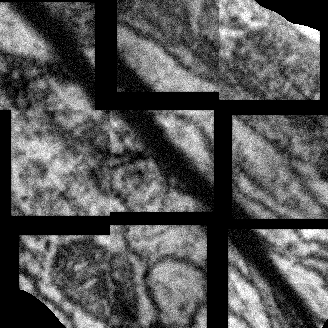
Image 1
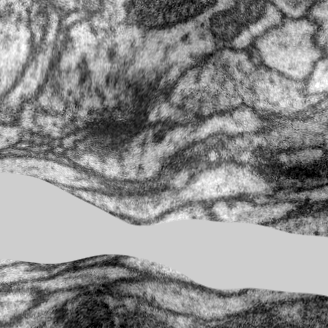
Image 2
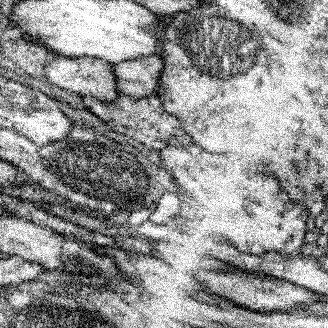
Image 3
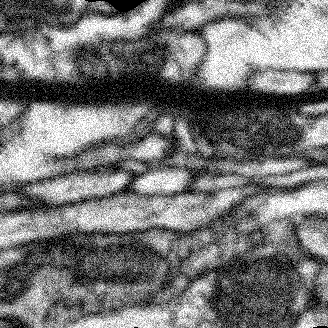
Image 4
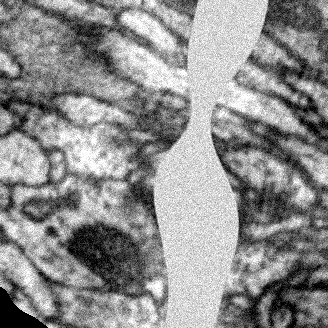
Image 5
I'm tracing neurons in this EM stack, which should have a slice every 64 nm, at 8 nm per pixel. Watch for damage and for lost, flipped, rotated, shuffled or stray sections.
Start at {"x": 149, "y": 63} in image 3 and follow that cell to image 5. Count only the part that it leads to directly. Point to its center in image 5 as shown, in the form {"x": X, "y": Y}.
{"x": 18, "y": 156}

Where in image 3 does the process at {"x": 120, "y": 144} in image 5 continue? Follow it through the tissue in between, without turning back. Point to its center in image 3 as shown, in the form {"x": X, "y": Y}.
{"x": 144, "y": 121}

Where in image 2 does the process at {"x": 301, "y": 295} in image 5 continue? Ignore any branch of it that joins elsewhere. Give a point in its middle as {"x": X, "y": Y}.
{"x": 3, "y": 4}

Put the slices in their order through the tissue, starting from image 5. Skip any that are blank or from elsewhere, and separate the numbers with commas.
5, 2, 1, 4, 3

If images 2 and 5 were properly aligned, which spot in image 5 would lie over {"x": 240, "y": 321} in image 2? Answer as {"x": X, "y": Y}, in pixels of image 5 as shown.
{"x": 181, "y": 2}

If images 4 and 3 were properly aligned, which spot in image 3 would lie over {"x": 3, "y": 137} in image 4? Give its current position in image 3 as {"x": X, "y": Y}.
{"x": 300, "y": 218}

